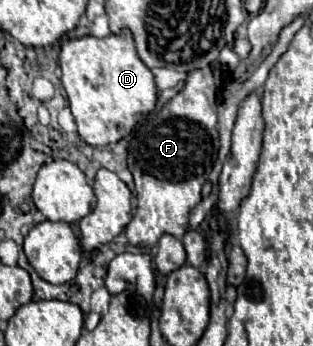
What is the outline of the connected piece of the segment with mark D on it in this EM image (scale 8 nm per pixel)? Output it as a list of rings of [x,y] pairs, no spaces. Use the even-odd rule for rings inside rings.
[[[130,30],[106,38],[74,38],[62,44],[60,52],[62,86],[68,94],[70,110],[78,124],[80,138],[94,146],[106,146],[128,136],[134,126],[154,112],[156,82],[152,70],[138,58]]]

